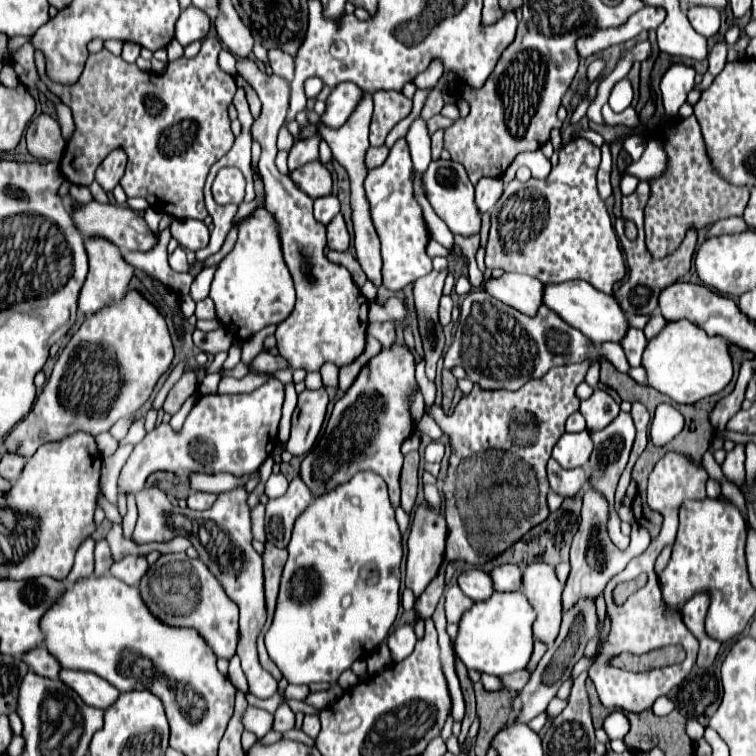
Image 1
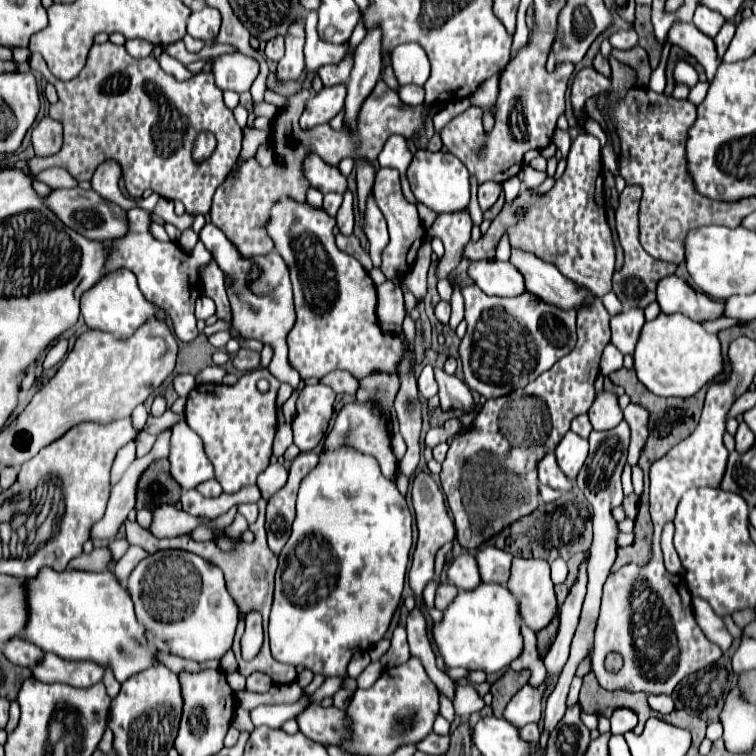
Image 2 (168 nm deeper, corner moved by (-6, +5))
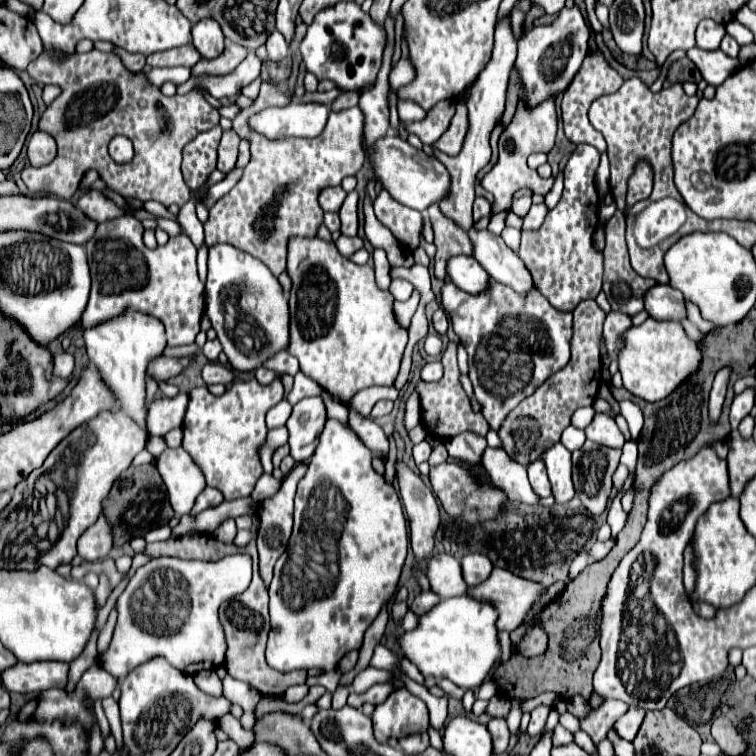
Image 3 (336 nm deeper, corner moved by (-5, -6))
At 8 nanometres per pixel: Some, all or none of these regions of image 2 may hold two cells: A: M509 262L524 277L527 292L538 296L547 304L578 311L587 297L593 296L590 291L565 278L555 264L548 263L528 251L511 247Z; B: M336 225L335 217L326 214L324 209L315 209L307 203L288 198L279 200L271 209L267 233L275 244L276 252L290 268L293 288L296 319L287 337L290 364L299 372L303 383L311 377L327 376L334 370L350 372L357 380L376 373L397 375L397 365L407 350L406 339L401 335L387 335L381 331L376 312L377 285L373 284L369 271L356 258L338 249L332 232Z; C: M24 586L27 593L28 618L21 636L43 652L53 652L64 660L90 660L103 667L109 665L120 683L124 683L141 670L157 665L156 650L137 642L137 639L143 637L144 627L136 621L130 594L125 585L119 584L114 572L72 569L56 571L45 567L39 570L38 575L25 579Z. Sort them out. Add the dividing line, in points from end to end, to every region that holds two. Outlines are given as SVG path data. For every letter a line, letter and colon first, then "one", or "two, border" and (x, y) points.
A: one
B: one
C: one

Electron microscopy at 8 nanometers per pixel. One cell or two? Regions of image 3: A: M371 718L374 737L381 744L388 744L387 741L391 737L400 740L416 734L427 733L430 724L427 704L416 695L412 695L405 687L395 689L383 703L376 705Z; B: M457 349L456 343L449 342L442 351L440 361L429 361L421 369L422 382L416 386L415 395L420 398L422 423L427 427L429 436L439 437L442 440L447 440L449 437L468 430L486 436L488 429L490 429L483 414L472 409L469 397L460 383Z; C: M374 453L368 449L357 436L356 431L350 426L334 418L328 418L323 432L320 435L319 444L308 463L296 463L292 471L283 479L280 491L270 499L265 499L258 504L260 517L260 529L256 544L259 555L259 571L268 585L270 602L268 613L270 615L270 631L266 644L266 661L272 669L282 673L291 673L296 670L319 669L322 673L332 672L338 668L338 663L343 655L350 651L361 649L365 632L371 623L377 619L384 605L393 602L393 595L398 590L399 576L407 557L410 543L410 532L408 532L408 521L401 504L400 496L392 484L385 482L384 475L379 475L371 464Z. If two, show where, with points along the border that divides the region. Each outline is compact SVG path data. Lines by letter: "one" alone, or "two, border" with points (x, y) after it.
A: one
B: two, border (440, 360), (443, 367), (442, 376), (436, 381), (422, 382)
C: two, border (307, 463), (292, 500), (291, 533), (284, 550), (274, 562), (270, 585)

